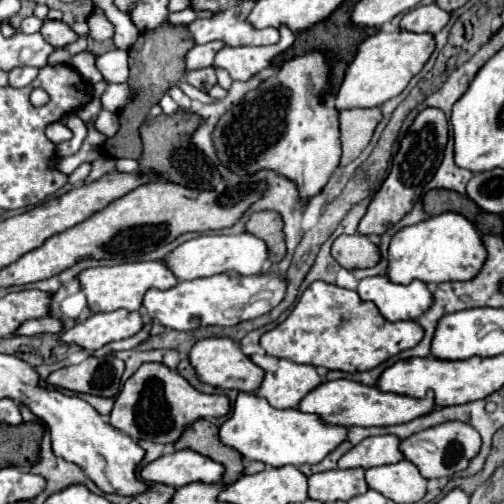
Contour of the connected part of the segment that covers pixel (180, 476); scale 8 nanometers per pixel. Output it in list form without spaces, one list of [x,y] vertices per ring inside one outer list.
[[[177,450],[161,456],[141,470],[145,482],[161,482],[181,488],[191,482],[219,482],[225,468],[193,450]]]

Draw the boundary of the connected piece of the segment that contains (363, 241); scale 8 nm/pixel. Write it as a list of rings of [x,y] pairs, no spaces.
[[[353,234],[353,236],[339,236],[331,248],[333,258],[345,268],[371,268],[381,260],[379,246],[375,246],[367,236]]]

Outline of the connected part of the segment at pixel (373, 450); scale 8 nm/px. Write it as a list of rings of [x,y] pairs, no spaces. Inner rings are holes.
[[[393,434],[365,438],[355,448],[351,448],[347,454],[341,456],[339,468],[355,468],[355,466],[373,468],[373,466],[401,462],[405,456],[401,456],[399,444],[401,444],[401,438]]]

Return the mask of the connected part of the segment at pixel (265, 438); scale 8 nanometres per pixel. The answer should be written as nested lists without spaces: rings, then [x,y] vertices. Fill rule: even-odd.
[[[239,392],[233,410],[219,430],[221,442],[239,450],[247,460],[259,460],[269,466],[303,466],[317,464],[341,442],[347,440],[347,428],[325,424],[321,416],[307,414],[295,408],[277,410],[257,394]]]

